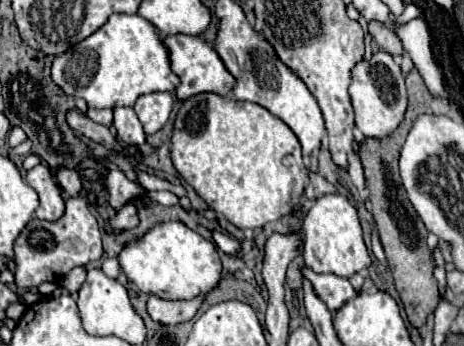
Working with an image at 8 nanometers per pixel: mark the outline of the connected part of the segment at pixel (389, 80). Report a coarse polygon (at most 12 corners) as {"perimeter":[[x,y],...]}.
{"perimeter":[[383,51],[357,63],[355,125],[385,139],[409,107],[401,67]]}

